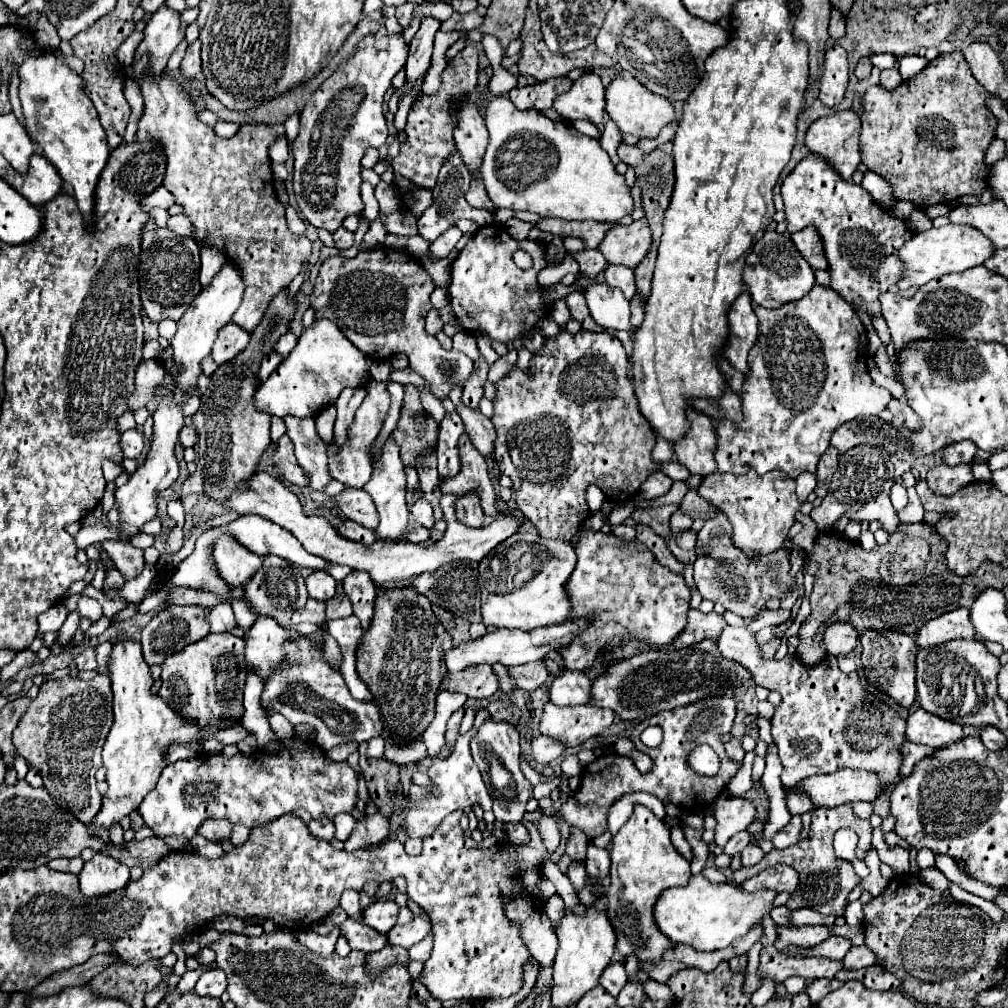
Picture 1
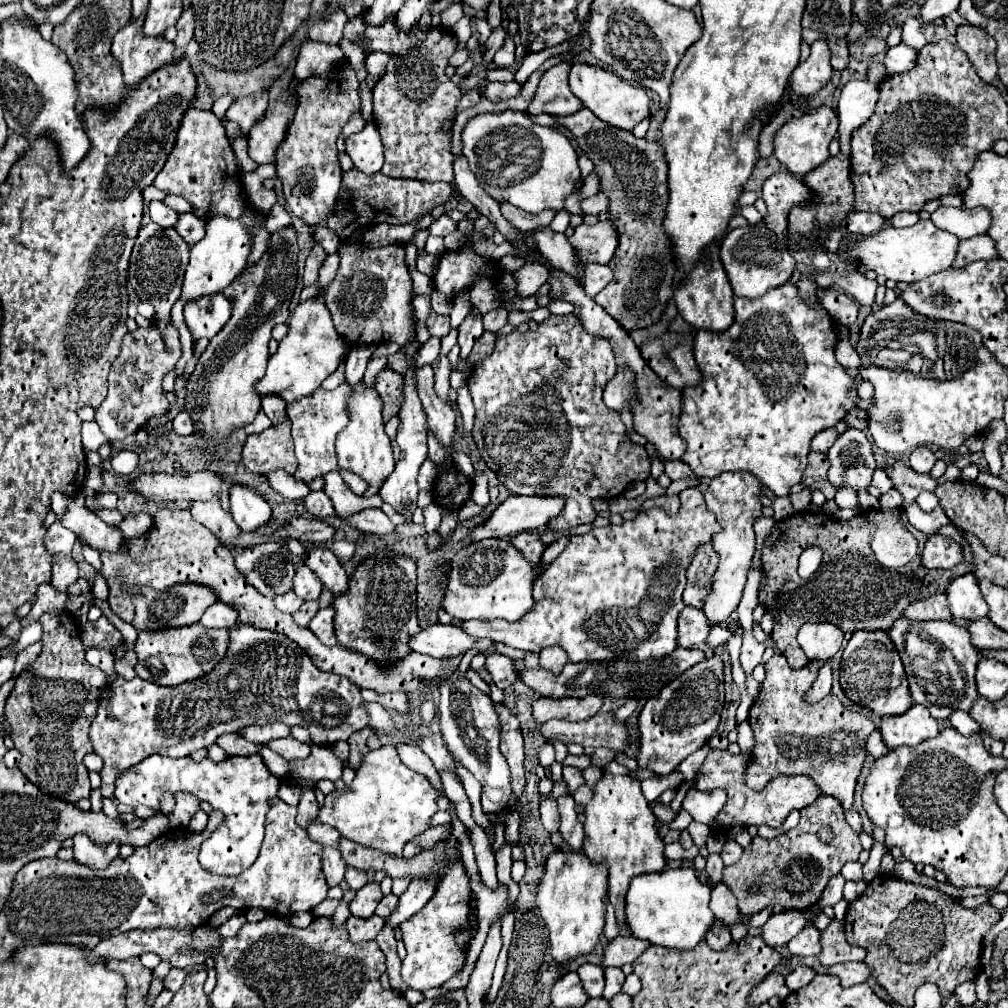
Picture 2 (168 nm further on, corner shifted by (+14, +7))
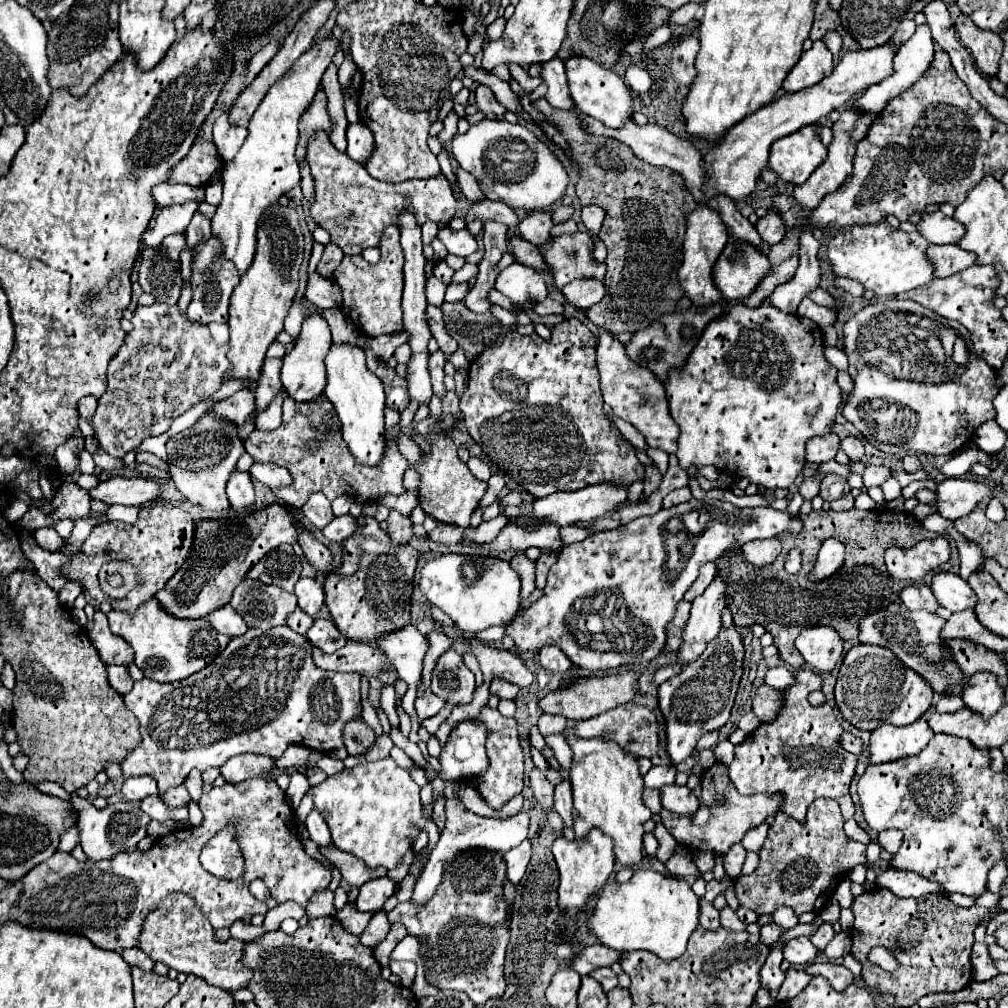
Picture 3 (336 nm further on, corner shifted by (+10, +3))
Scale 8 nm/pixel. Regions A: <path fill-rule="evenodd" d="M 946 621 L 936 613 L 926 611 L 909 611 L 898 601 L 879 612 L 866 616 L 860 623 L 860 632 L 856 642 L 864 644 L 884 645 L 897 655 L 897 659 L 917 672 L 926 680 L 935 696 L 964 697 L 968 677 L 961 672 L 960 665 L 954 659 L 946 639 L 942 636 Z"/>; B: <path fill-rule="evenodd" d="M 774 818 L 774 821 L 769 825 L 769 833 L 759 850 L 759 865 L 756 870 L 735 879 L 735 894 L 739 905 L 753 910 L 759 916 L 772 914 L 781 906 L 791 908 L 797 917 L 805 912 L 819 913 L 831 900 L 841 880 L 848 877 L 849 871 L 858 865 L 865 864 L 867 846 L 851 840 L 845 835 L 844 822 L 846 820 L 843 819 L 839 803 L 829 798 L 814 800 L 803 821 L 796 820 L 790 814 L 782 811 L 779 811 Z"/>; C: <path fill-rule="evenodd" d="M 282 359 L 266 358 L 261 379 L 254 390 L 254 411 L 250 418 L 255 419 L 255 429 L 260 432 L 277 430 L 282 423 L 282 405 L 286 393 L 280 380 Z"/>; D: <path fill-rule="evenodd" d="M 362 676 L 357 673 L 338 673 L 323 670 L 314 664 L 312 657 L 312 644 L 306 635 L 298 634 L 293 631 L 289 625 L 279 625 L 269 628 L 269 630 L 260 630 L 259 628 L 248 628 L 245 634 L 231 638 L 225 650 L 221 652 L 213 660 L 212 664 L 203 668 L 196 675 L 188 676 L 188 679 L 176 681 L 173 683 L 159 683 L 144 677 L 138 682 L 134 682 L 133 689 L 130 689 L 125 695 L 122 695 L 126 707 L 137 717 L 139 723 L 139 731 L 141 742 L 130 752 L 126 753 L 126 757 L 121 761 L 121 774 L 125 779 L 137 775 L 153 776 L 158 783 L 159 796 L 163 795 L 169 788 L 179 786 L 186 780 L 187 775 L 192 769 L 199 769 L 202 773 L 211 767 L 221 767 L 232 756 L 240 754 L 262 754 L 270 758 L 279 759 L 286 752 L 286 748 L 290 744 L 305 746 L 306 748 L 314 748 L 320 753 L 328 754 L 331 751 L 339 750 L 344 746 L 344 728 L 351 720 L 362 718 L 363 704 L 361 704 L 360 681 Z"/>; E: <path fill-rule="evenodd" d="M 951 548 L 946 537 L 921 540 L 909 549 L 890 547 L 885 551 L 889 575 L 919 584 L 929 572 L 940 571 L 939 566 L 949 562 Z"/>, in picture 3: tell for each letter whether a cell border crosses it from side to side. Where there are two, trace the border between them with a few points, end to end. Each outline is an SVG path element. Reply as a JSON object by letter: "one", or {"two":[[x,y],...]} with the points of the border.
{"A":"one","B":"one","C":{"two":[[283,391],[269,405],[253,418]]},"D":"one","E":"one"}

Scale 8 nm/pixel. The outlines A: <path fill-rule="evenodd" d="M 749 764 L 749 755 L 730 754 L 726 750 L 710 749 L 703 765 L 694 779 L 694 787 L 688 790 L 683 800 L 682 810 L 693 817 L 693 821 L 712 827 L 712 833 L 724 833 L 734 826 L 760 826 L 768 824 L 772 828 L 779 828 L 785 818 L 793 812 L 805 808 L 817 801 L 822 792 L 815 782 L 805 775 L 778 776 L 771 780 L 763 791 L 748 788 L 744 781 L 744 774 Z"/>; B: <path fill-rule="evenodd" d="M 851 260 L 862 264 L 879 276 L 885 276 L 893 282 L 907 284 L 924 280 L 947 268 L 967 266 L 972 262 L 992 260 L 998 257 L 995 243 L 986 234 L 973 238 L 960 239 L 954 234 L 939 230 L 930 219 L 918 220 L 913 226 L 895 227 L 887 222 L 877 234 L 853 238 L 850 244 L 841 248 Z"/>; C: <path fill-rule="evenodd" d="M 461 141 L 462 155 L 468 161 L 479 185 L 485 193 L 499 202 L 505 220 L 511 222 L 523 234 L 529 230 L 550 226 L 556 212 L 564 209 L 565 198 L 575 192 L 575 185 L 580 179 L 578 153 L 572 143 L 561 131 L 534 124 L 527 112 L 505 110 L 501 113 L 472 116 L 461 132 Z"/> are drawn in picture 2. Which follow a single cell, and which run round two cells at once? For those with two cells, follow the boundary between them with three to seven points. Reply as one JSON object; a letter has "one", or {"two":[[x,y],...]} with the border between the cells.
{"A":{"two":[[693,787],[701,790],[720,787],[725,791],[726,801],[715,817],[712,827]]},"B":{"two":[[960,239],[956,253],[950,266]]},"C":{"two":[[499,203],[510,202],[533,213],[546,208],[556,211]]}}

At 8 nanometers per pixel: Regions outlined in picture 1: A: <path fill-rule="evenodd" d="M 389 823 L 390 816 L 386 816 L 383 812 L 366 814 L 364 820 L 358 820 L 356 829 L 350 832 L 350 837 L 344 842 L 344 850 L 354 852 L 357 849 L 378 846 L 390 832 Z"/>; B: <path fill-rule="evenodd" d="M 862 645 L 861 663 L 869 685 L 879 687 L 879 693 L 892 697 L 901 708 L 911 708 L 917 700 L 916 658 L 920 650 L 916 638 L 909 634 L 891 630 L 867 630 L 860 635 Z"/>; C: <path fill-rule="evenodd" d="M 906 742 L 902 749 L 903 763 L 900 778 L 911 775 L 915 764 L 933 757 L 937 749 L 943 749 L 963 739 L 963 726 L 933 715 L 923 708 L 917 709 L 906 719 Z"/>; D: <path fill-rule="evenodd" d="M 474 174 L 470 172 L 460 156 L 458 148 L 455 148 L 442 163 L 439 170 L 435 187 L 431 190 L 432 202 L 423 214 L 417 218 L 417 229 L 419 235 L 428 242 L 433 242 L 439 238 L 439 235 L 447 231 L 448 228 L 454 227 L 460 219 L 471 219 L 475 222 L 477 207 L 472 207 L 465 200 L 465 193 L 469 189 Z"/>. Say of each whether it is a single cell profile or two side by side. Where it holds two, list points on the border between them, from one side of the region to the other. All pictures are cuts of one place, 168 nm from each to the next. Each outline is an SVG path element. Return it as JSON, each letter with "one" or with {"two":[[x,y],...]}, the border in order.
{"A":"one","B":"one","C":{"two":[[908,742],[923,745],[937,748]]},"D":"one"}

